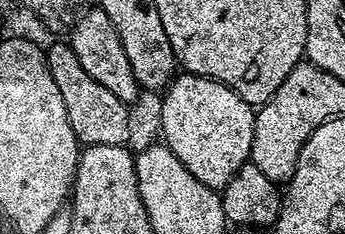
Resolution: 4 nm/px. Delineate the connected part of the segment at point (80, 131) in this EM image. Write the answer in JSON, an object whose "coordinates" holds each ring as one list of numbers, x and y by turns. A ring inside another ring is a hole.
{"coordinates":[[71,42,50,44,46,47,44,60,50,69,50,77,54,77,58,90,62,93,62,101,66,105,66,117,70,117,70,129,74,129,76,140,81,145,90,147,125,146,129,142,127,139,132,135,132,119,128,116,129,104,118,101,118,97,114,97,110,89,98,85,98,81,94,81,94,77,90,77,90,73,82,69]]}

